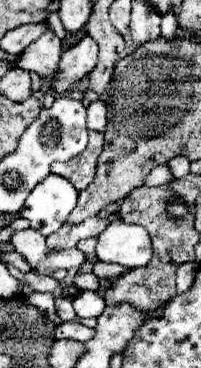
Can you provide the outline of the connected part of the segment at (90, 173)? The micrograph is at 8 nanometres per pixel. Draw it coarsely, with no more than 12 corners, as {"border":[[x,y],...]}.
{"border":[[90,131],[86,151],[52,173],[68,179],[76,191],[86,189],[102,153],[102,133]]}

